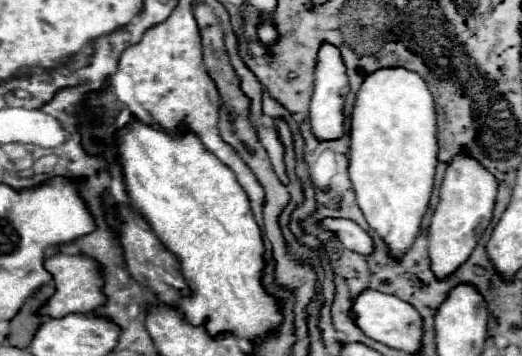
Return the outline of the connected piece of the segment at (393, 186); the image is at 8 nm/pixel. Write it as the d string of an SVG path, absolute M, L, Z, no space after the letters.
M380 69L374 75L368 75L366 81L362 83L360 91L358 91L356 105L354 105L354 111L352 111L352 121L350 121L350 179L352 179L354 191L356 191L358 205L364 211L368 225L378 233L378 237L384 239L384 243L388 245L390 257L396 259L396 261L402 259L402 255L406 255L406 251L412 247L414 239L418 237L420 221L422 221L422 217L424 217L424 213L428 209L428 201L430 201L430 195L432 195L432 189L434 189L436 155L438 155L438 143L436 143L436 109L434 109L432 93L428 91L424 79L420 75L408 71L408 69Z

